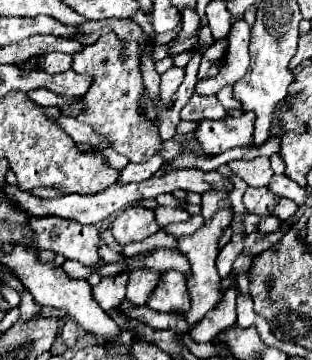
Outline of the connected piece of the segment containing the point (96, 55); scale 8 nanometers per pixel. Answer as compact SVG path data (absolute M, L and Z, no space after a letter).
M109 32L101 36L99 42L87 46L83 52L73 56L73 70L79 74L93 76L91 90L83 96L87 104L87 112L77 120L91 124L95 132L105 134L111 140L111 148L115 148L119 154L125 154L131 162L147 162L155 154L155 150L161 150L165 160L175 160L183 154L183 146L175 140L169 140L167 144L159 144L159 136L155 136L151 124L147 124L147 120L139 116L143 78L139 68L139 50L135 42L121 46L115 32Z

